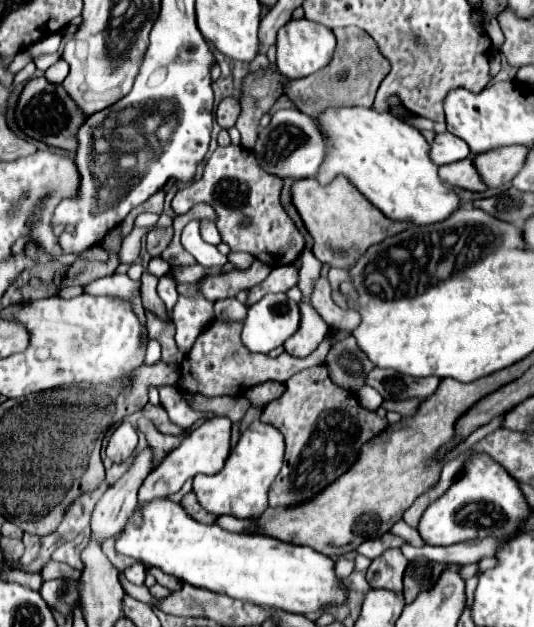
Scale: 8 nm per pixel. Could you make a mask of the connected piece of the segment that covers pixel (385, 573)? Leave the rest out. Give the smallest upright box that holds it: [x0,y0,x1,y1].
[367,548,409,590]

